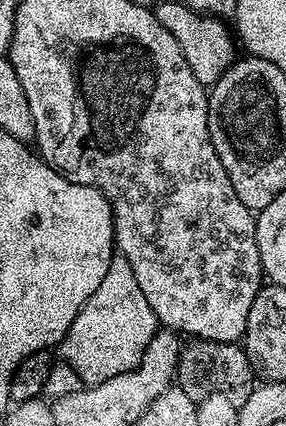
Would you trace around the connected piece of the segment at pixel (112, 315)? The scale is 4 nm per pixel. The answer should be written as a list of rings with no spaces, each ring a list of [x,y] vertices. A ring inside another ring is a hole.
[[[112,257],[97,293],[85,301],[57,351],[85,385],[94,385],[135,370],[156,332],[155,314],[149,309],[149,301],[145,301],[145,293],[141,293],[141,285],[137,285],[137,277],[133,277],[129,261]]]

